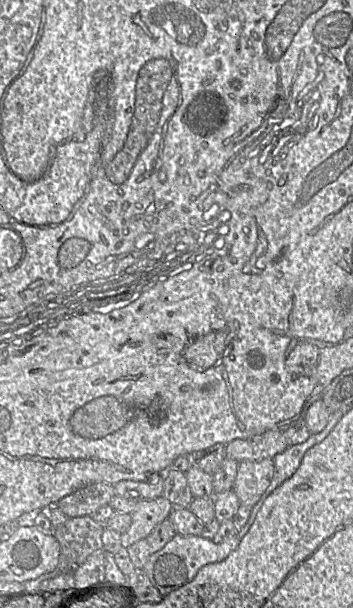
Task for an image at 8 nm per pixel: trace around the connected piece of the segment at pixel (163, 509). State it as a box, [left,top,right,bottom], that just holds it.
[120,496,173,548]

